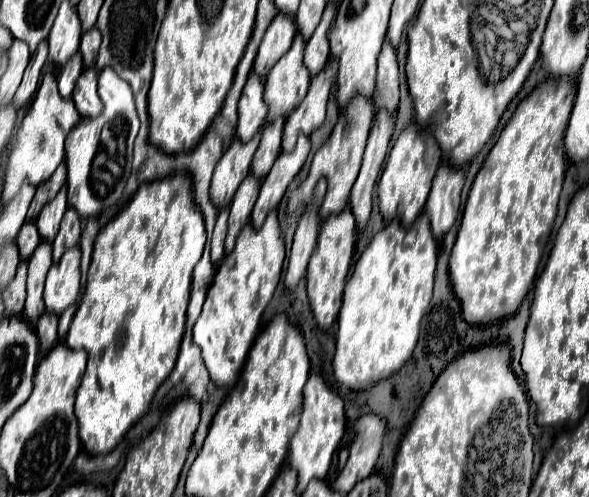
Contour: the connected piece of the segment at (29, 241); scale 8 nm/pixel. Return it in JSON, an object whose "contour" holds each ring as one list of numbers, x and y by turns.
{"contour":[[25,223,17,235,17,247,19,247,19,253,21,253,21,259,29,259,29,255,35,251,37,243,41,241,41,235,35,227,35,223]]}

